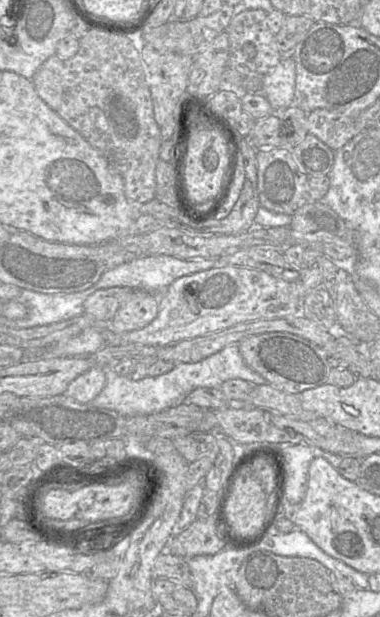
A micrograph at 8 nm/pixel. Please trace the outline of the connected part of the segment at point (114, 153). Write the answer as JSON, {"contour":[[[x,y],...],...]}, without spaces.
{"contour":[[[88,29],[79,39],[79,49],[70,59],[49,57],[32,77],[39,97],[64,121],[77,130],[119,172],[124,181],[124,193],[133,205],[155,199],[156,166],[162,145],[161,127],[156,123],[149,87],[146,83],[140,52],[128,35]]]}

